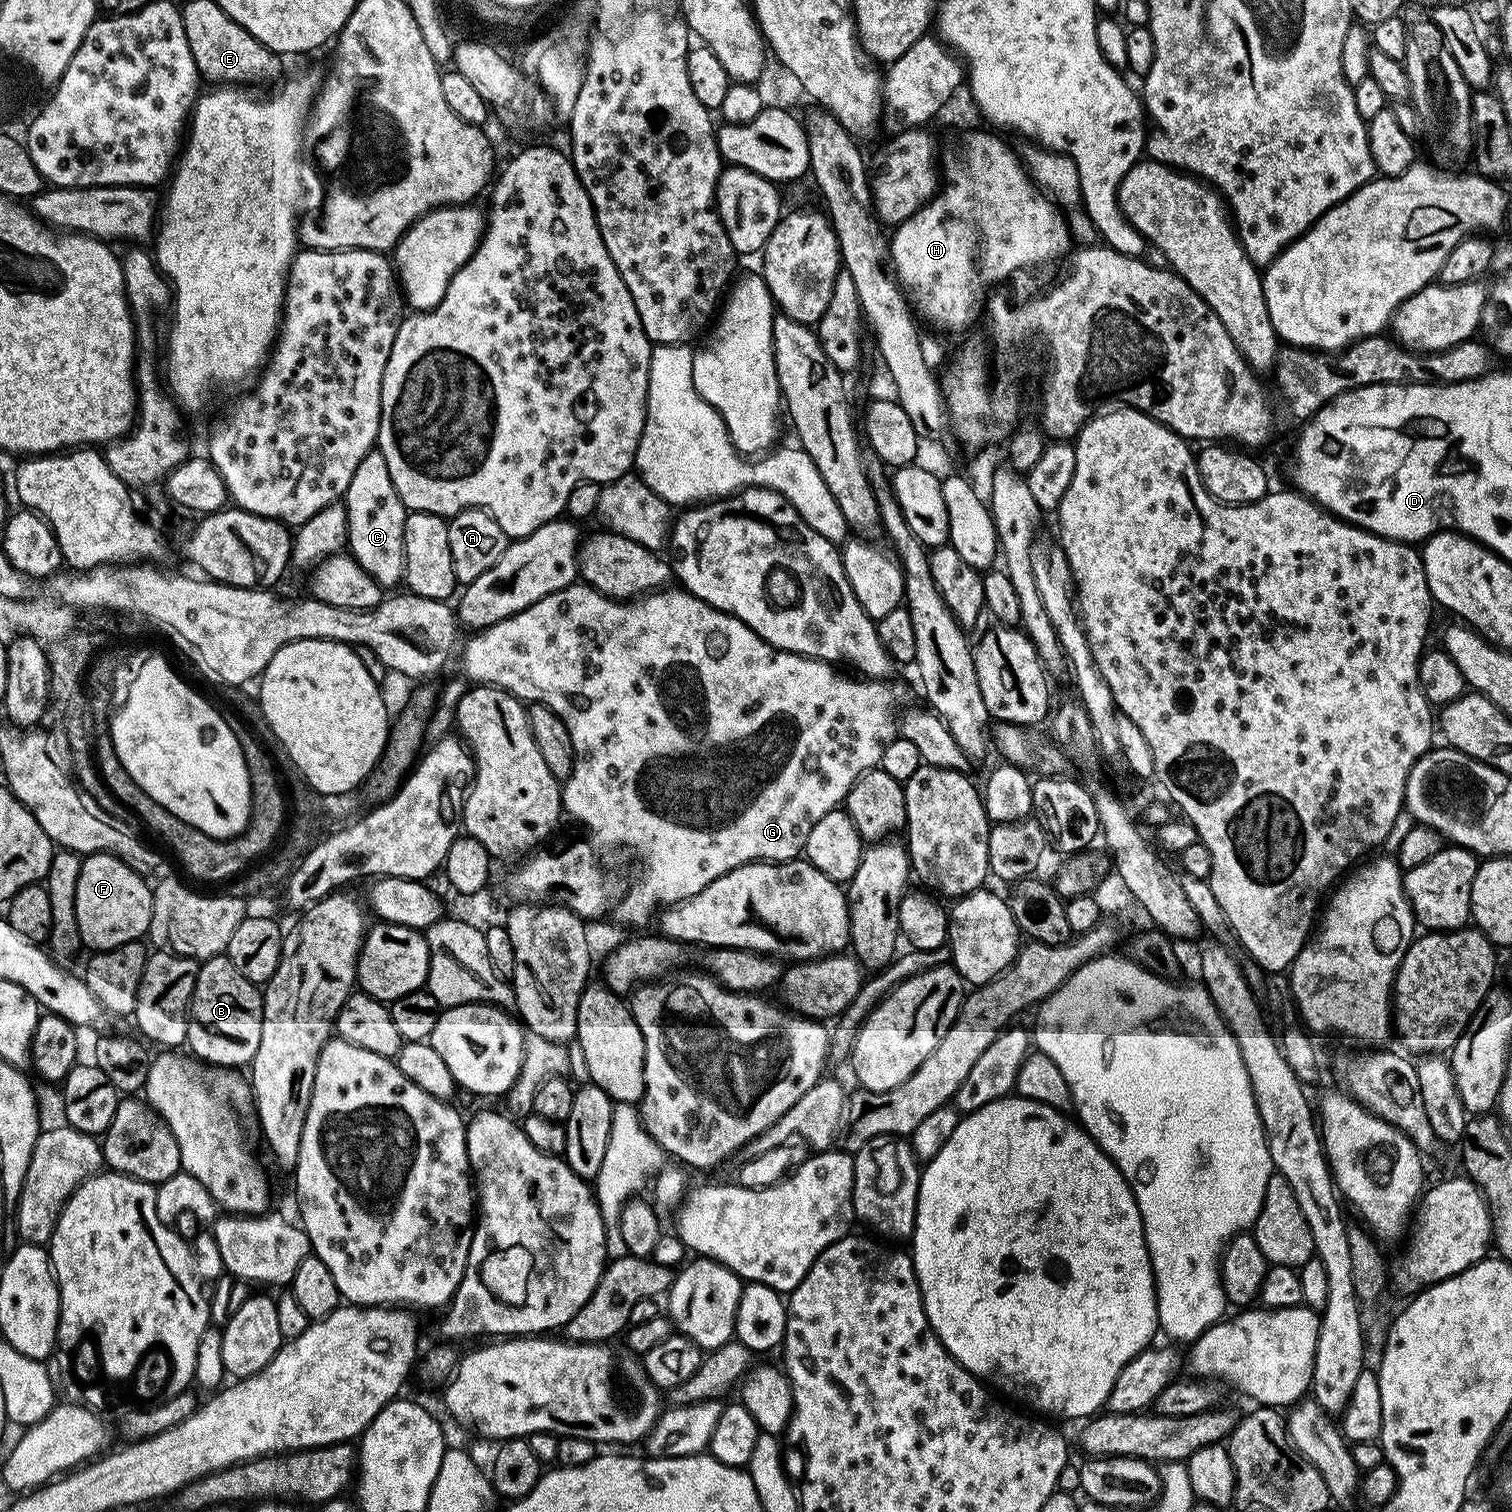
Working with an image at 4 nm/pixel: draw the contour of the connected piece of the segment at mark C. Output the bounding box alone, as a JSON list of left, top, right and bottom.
[342,450,406,586]

